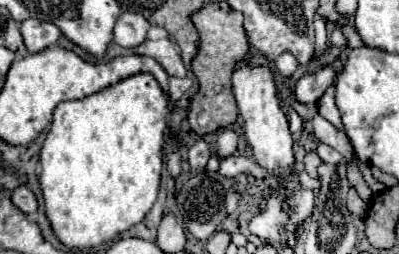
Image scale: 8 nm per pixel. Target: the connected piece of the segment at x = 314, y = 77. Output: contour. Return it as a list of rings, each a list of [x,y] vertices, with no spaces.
[[[323,66],[319,72],[303,76],[293,90],[295,100],[301,104],[317,102],[317,98],[321,98],[325,94],[325,90],[333,82],[333,78],[335,78],[335,70],[331,66]]]

